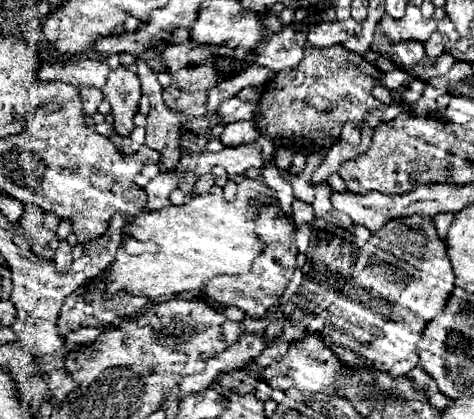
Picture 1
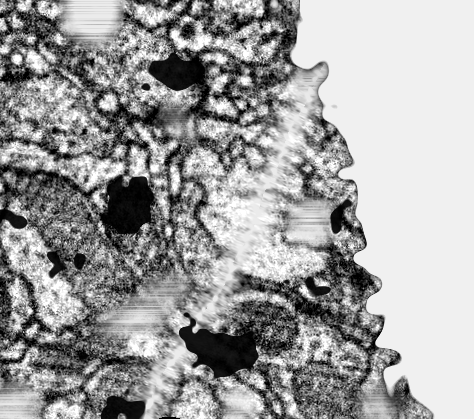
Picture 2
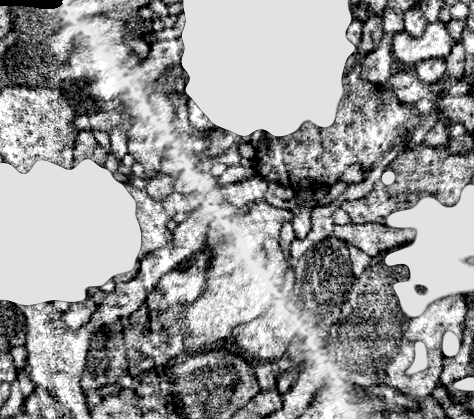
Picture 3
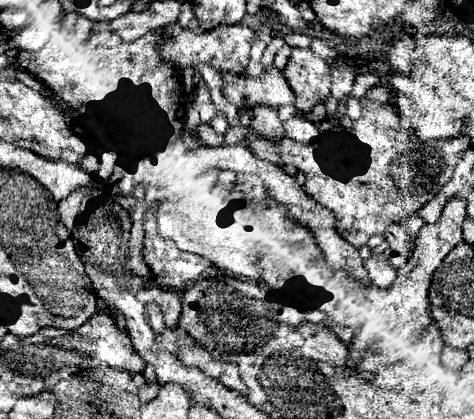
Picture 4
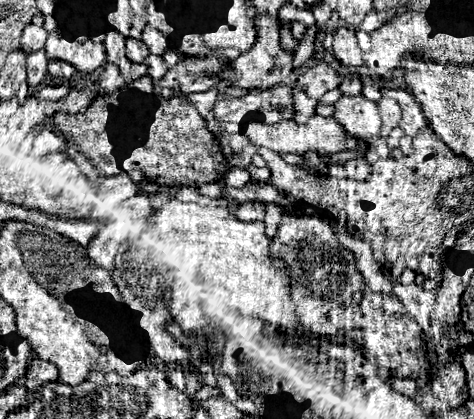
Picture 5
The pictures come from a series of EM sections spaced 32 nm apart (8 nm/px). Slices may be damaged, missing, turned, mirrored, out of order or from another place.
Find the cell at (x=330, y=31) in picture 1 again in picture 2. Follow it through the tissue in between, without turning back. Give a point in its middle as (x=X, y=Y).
(x=149, y=15)

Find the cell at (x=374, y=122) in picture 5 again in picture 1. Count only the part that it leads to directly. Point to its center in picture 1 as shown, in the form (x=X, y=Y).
(x=122, y=92)

